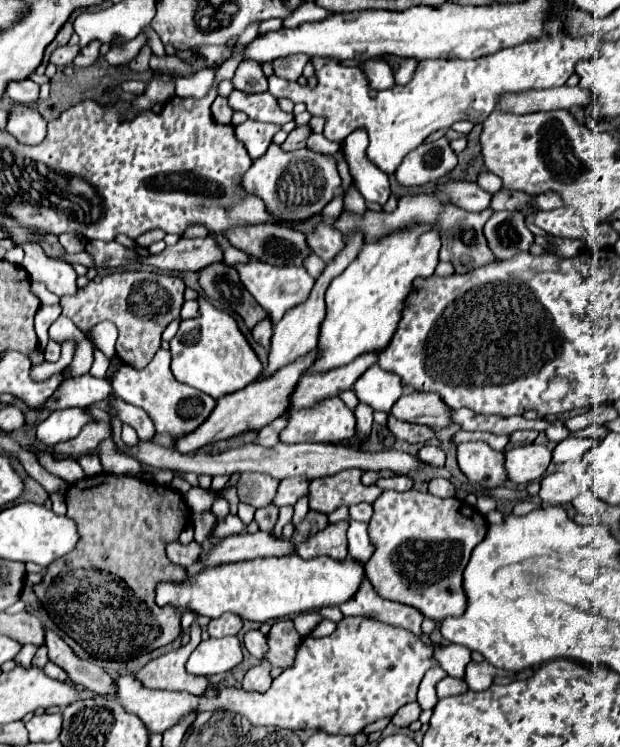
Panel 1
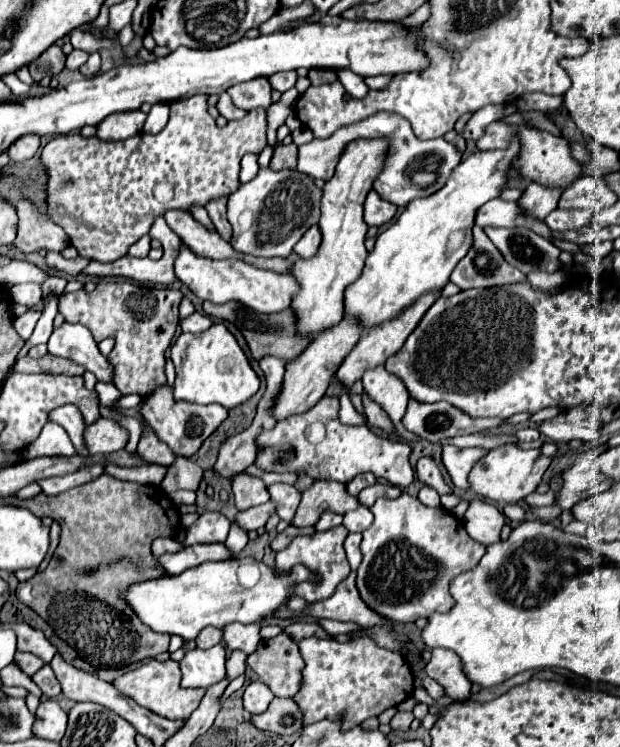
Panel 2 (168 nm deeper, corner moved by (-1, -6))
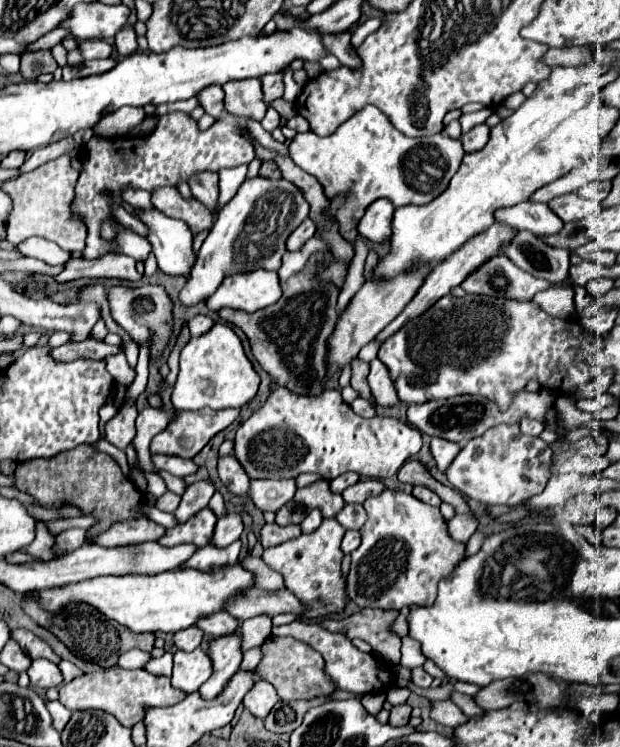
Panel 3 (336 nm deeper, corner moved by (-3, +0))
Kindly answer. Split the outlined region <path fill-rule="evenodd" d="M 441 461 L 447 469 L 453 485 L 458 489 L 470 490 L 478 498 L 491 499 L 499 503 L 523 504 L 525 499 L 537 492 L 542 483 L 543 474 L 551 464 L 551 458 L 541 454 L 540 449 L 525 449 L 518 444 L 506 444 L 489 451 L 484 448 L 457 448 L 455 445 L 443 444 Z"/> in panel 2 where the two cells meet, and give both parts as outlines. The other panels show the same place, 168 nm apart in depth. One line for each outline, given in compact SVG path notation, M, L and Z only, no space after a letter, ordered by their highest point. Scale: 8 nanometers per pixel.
M443 444L443 452L441 453L441 461L447 469L453 485L458 489L469 490L469 476L470 468L473 468L474 462L486 455L484 448L457 448L455 445Z
M506 444L503 447L495 447L486 452L474 462L470 468L467 482L469 490L478 498L491 499L499 503L523 504L525 499L537 492L538 485L542 483L543 474L551 464L551 458L541 454L540 449L525 449L518 444Z

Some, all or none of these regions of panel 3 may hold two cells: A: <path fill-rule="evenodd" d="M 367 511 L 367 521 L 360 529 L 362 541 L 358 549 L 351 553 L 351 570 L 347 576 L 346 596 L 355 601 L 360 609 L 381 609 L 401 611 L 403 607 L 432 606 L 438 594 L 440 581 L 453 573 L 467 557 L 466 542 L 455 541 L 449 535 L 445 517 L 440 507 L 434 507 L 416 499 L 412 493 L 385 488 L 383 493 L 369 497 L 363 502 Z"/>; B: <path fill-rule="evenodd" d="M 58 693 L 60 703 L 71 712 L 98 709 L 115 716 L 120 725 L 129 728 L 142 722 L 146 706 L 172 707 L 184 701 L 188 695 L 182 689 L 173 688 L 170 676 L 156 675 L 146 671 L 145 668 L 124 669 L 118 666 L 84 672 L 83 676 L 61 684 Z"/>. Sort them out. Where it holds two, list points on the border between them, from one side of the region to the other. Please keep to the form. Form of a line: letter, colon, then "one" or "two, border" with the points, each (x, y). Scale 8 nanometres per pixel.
A: one
B: one

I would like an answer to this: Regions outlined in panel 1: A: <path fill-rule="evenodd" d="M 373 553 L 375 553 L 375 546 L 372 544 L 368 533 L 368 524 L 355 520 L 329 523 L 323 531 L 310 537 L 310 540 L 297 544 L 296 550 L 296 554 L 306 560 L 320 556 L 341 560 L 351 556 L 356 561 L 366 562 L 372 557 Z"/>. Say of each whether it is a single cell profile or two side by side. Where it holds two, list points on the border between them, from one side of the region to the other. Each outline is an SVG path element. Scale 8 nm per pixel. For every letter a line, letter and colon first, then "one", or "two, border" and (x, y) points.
A: two, border (349, 521), (346, 531), (346, 548), (349, 555)

